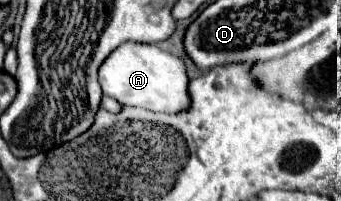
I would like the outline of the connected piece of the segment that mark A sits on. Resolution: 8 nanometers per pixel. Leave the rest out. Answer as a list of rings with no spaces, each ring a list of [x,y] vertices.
[[[123,42],[99,68],[99,84],[103,94],[115,98],[125,106],[139,106],[151,112],[179,112],[189,106],[187,98],[187,74],[183,60],[163,52],[157,44]]]

